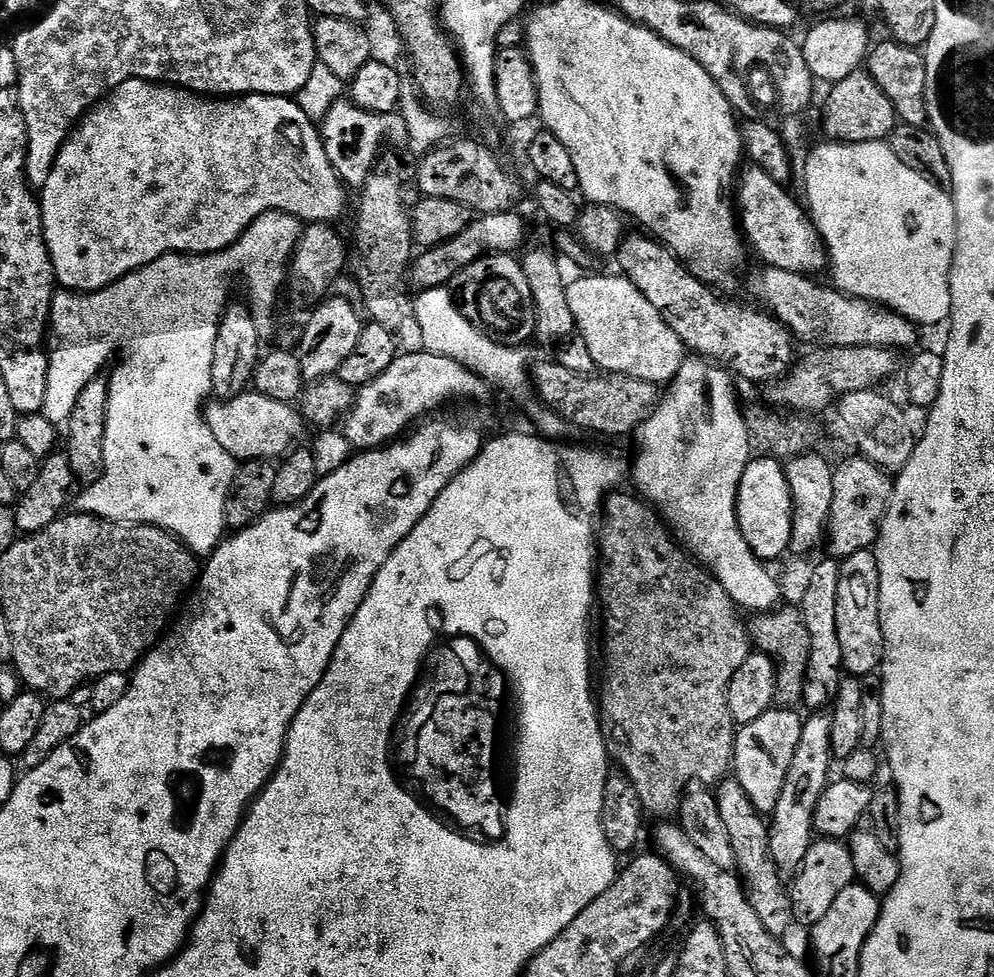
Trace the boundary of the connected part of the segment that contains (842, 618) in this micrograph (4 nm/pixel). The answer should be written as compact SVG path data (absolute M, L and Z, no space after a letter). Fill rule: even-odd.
M871 551L854 553L840 564L837 590L837 638L841 644L843 667L856 678L868 678L879 666L886 652L882 618L877 610L874 594L874 556Z

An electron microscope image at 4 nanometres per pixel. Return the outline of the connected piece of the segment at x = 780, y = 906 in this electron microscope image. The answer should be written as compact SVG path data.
M726 780L719 785L715 800L719 806L722 822L736 849L737 871L749 894L748 901L762 918L762 924L774 939L783 939L784 934L793 926L791 899L782 890L783 875L774 859L769 857L766 845L768 824L756 814L758 808L750 801L748 793L738 781Z

